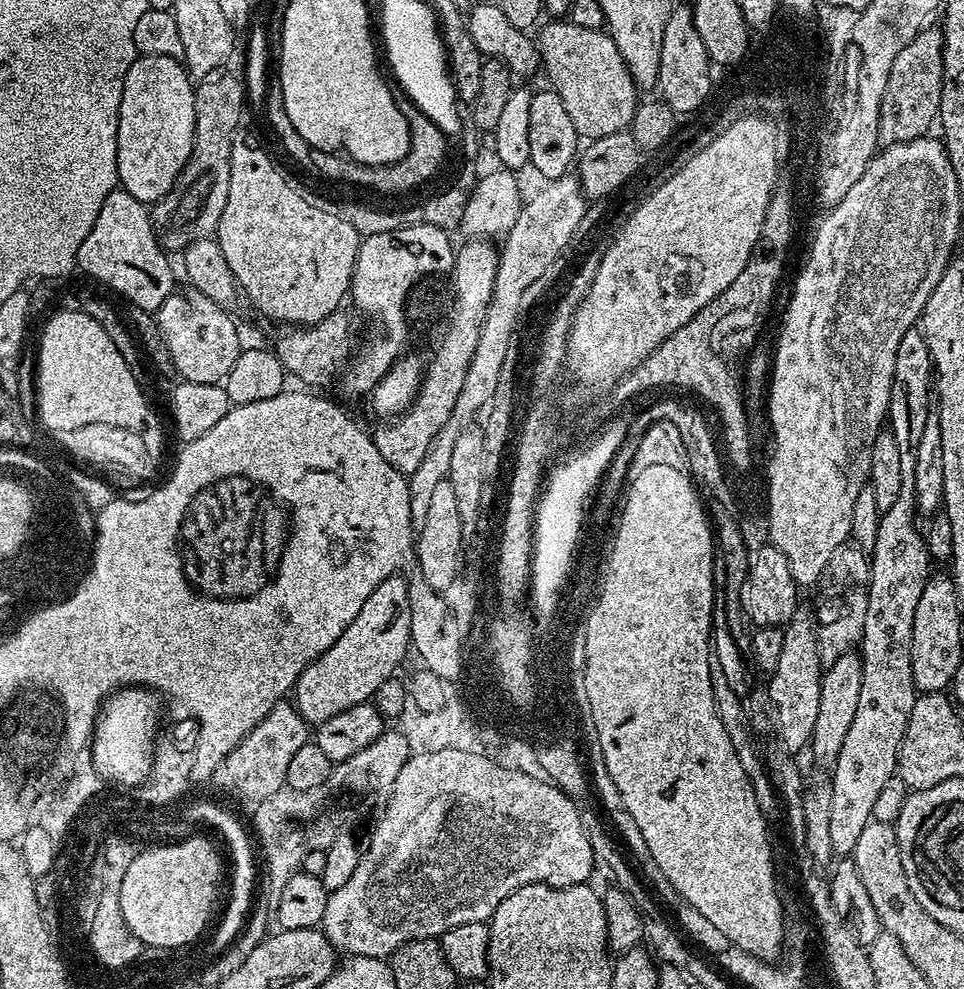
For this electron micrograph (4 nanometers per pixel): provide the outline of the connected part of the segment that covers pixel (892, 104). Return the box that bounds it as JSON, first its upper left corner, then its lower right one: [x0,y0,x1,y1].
[877,26,944,145]

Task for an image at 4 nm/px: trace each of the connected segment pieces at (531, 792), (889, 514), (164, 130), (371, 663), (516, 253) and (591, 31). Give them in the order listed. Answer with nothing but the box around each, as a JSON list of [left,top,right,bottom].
[[319,751,594,958],[830,326,933,854],[118,55,196,206],[294,575,410,726],[408,175,586,529],[536,18,638,141]]

